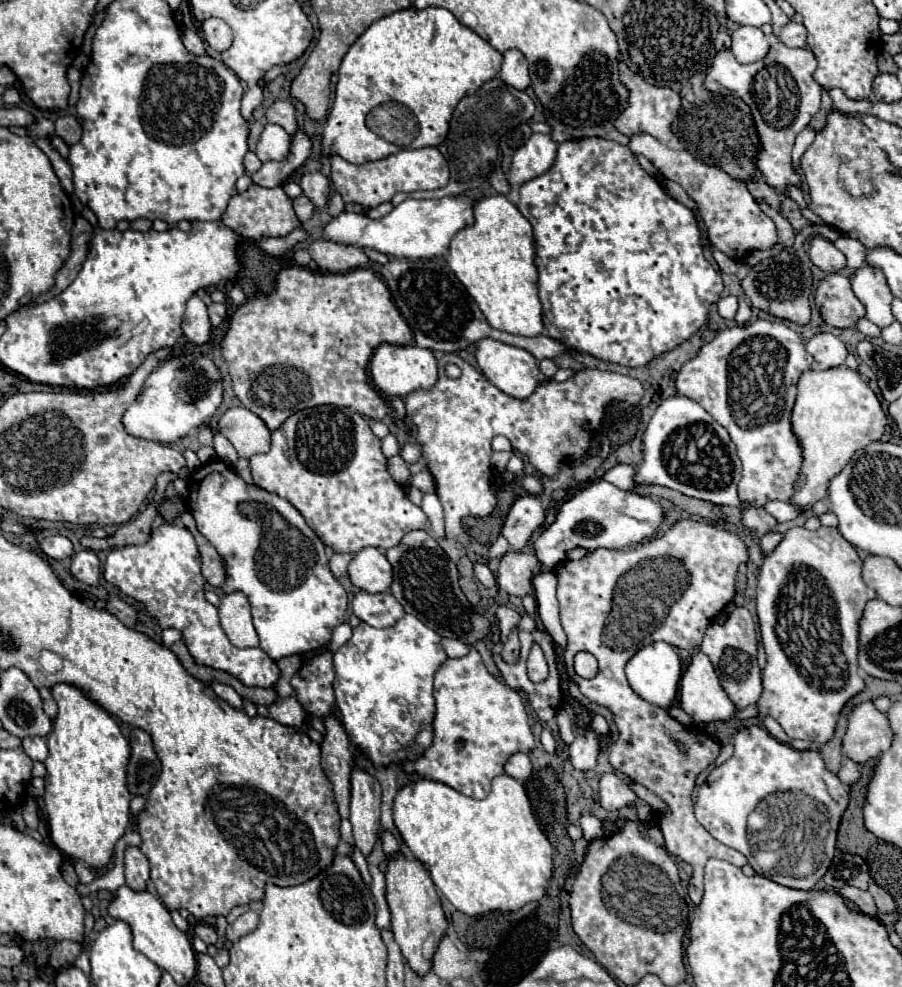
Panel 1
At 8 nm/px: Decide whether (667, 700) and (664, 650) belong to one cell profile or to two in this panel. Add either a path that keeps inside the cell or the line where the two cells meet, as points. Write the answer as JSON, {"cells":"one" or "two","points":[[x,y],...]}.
{"cells":"one","points":[[664,683]]}

